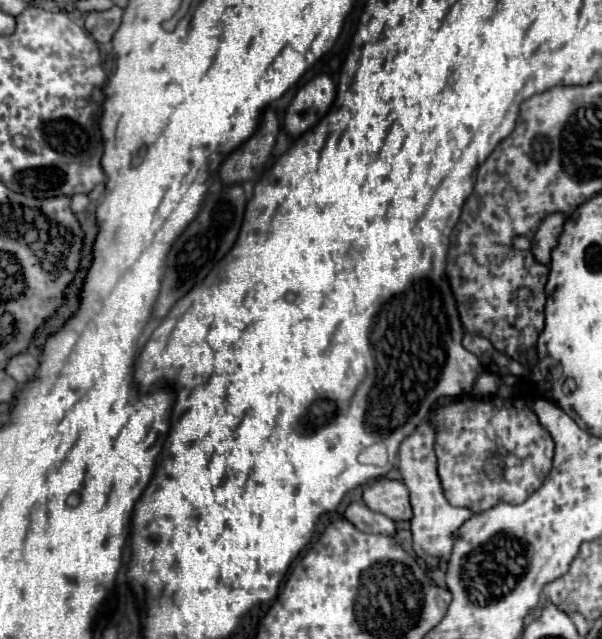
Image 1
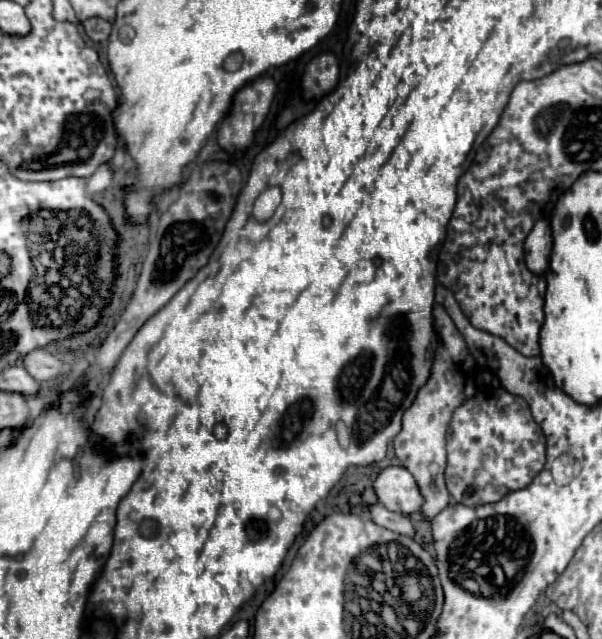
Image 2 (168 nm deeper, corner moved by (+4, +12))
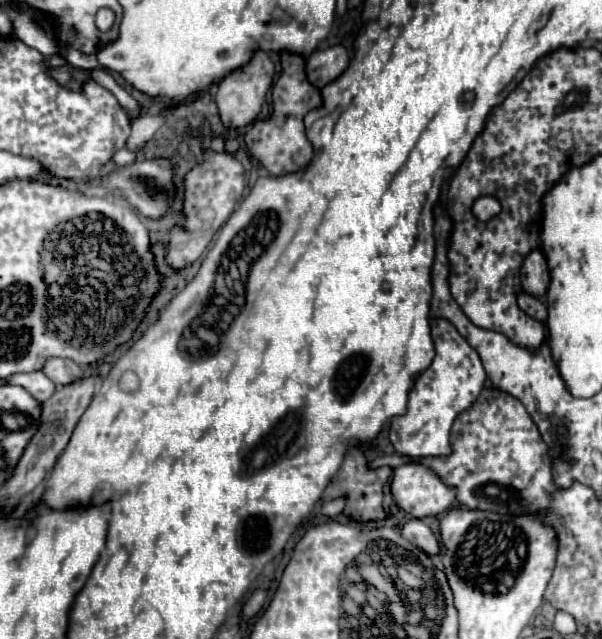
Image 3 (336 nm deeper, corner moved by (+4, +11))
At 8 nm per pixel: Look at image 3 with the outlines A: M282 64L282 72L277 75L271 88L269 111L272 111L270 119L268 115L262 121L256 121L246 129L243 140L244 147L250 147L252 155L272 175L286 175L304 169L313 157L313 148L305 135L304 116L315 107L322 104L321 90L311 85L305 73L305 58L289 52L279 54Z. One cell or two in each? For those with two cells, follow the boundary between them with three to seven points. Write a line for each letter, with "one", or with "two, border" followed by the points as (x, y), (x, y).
A: one

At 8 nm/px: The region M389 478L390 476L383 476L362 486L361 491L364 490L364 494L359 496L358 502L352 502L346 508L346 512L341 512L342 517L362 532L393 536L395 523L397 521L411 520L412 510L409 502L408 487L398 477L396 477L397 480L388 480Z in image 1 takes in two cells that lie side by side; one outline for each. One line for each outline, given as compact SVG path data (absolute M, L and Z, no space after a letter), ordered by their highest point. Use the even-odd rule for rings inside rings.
M383 476L362 486L361 491L364 490L364 494L359 498L370 510L380 512L390 520L409 521L412 510L408 487L398 477L397 480L388 480L389 478L390 476Z
M357 499L358 502L352 502L346 512L341 512L345 520L351 522L356 528L362 532L372 534L384 534L393 536L395 533L395 521L390 520L380 512L370 510L363 500Z

